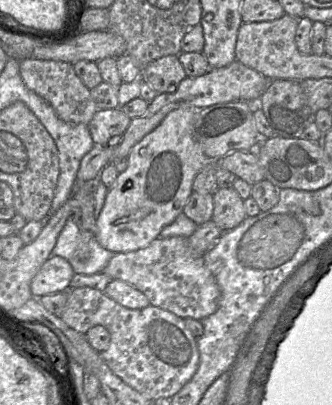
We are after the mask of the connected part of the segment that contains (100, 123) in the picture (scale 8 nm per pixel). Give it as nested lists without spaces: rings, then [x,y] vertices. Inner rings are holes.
[[[120,108],[96,111],[88,124],[93,142],[106,146],[109,139],[125,133],[131,120]]]

